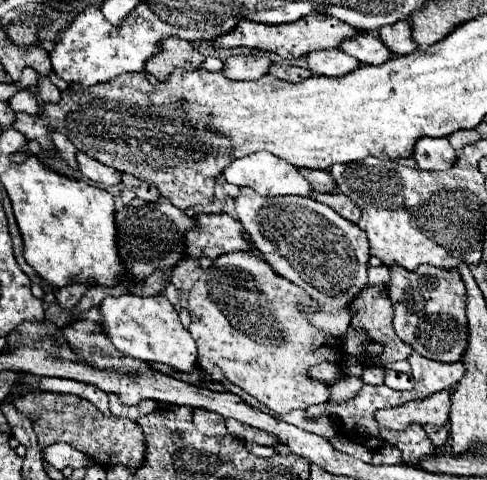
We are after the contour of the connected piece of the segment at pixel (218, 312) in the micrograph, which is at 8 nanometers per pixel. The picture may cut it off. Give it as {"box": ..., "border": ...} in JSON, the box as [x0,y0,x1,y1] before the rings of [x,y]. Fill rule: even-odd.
{"box":[186,252,340,414],"border":[[[252,252],[218,256],[192,286],[186,306],[192,318],[188,330],[198,344],[200,370],[216,382],[230,380],[274,414],[326,402],[328,386],[310,380],[306,372],[318,360],[338,360],[340,344],[316,330],[298,310],[298,304],[318,310],[318,304],[308,300],[302,288],[274,274]]]}

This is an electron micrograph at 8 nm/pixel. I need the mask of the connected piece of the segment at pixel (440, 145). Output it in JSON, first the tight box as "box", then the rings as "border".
{"box":[414,138,456,170],"border":[[[426,138],[414,148],[414,158],[422,170],[444,170],[456,160],[456,152],[448,138]]]}

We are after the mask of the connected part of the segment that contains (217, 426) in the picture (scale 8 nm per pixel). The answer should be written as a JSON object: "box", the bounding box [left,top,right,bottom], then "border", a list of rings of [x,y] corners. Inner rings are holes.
{"box":[192,408,230,436],"border":[[[194,408],[192,416],[194,416],[194,426],[198,428],[198,432],[202,432],[206,436],[228,436],[230,434],[224,424],[224,418],[216,412],[210,412],[204,408]]]}

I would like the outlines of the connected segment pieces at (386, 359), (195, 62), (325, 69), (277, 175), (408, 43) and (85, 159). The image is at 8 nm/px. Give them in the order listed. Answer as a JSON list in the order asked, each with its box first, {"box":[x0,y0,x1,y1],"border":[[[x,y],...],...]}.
[{"box":[348,286,412,364],"border":[[[366,286],[350,302],[348,310],[352,314],[350,326],[354,330],[364,330],[368,342],[382,344],[382,364],[406,360],[406,356],[412,354],[412,346],[402,342],[392,328],[394,306],[386,286]]]},{"box":[146,36,204,80],"border":[[[168,36],[158,44],[158,54],[146,62],[146,72],[158,80],[166,80],[170,72],[180,66],[184,70],[198,70],[204,62],[204,56],[186,40]]]},{"box":[306,48,360,78],"border":[[[324,48],[324,50],[314,50],[306,54],[308,70],[312,74],[328,76],[328,78],[340,78],[350,74],[354,68],[360,66],[360,62],[338,48]]]},{"box":[224,152,312,196],"border":[[[254,152],[234,160],[224,170],[226,182],[236,186],[248,186],[260,196],[310,196],[312,188],[306,178],[300,176],[298,168],[286,164],[270,152]]]},{"box":[378,20,418,54],"border":[[[402,20],[396,22],[392,26],[380,28],[378,30],[378,38],[384,42],[384,46],[392,52],[392,54],[410,54],[414,52],[414,48],[418,48],[412,40],[410,40],[410,22]]]},{"box":[76,152,120,186],"border":[[[76,152],[76,160],[78,160],[80,172],[82,172],[86,178],[90,178],[90,180],[94,180],[94,182],[102,182],[102,184],[106,184],[106,186],[112,186],[112,184],[118,184],[118,182],[120,182],[120,172],[116,172],[116,170],[110,168],[110,166],[100,164],[98,160],[90,158],[88,154]]]}]

